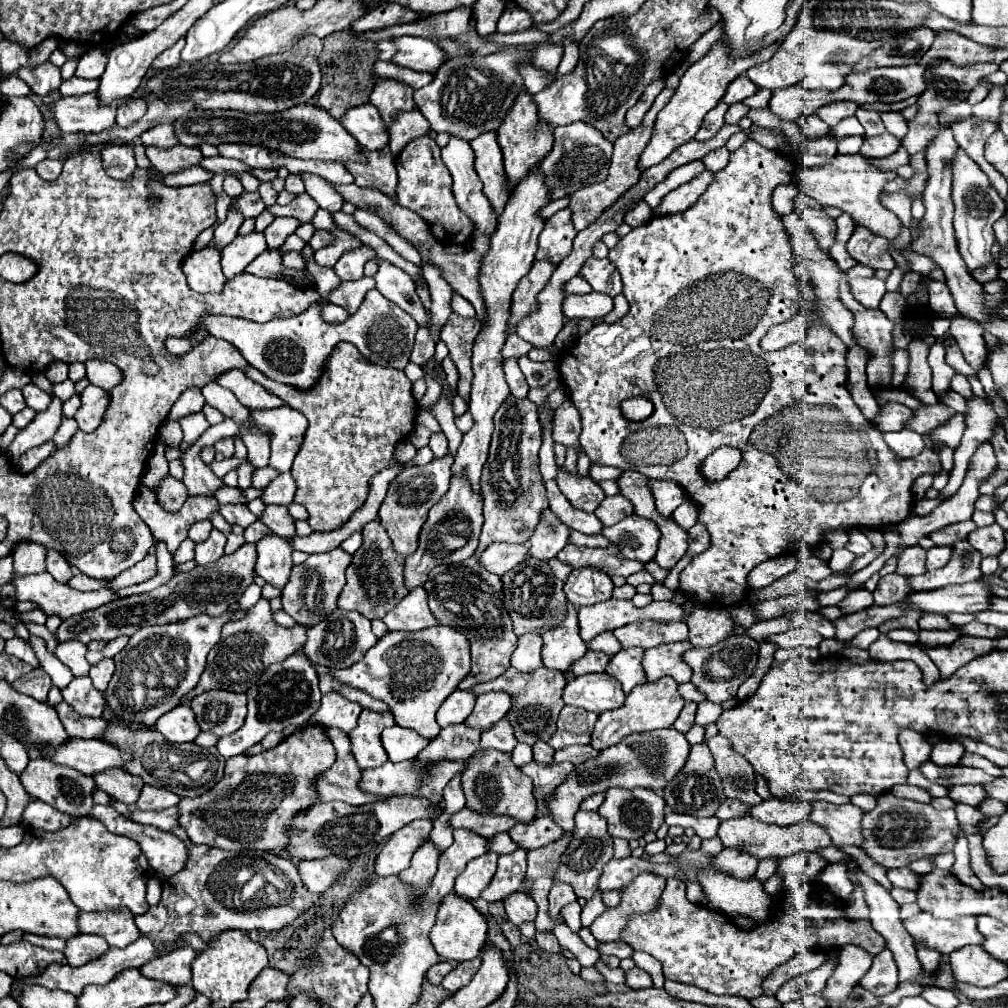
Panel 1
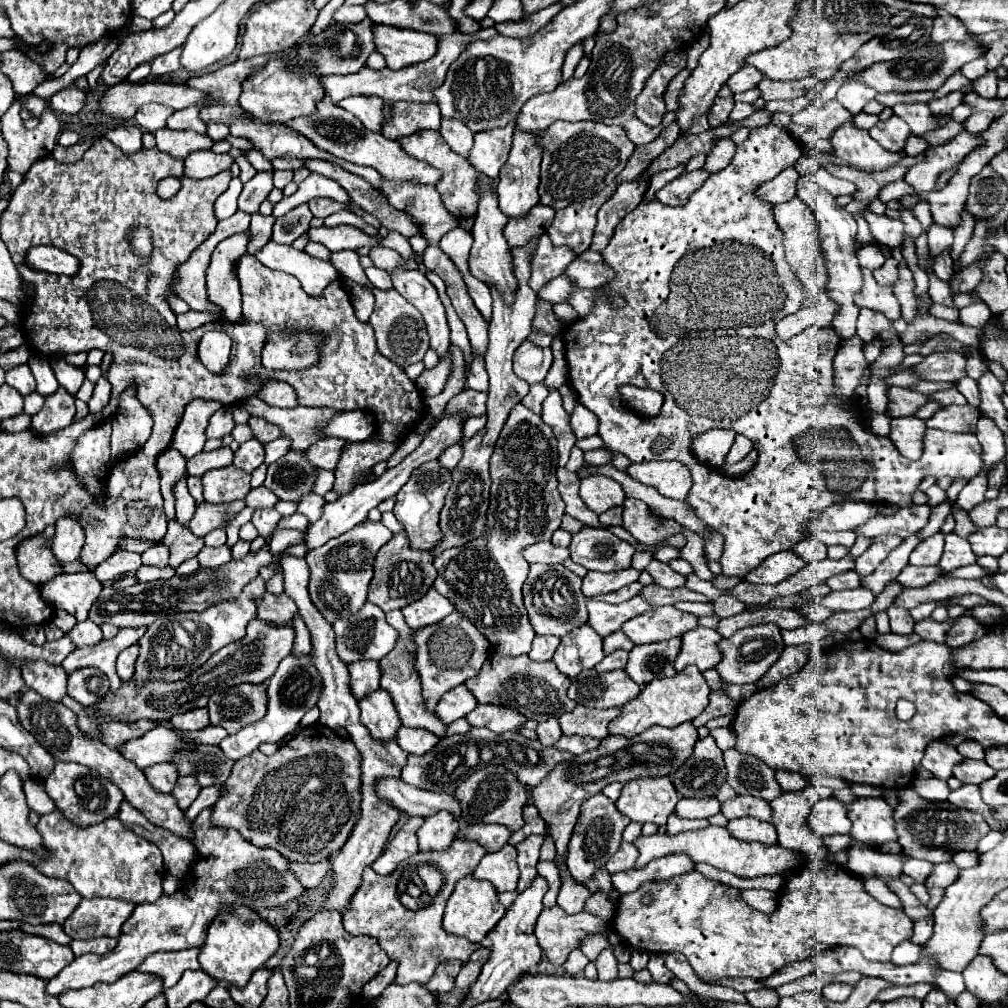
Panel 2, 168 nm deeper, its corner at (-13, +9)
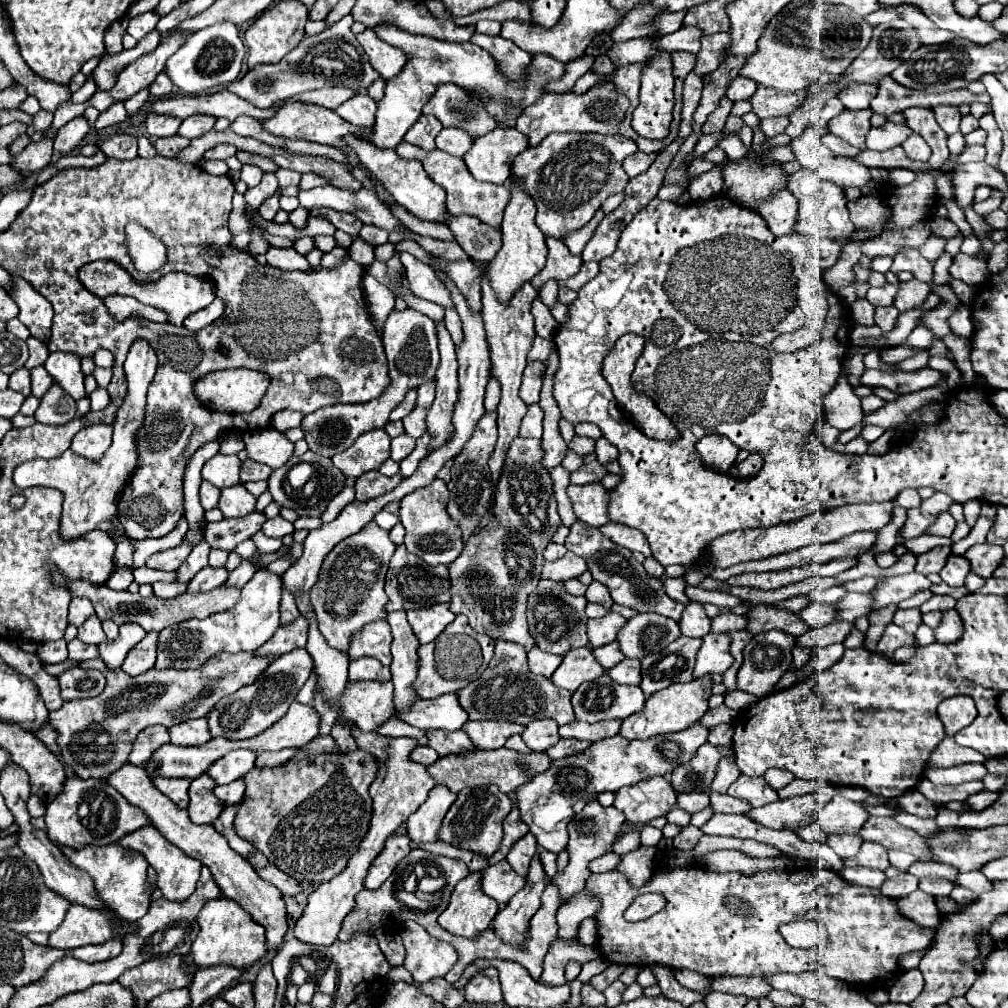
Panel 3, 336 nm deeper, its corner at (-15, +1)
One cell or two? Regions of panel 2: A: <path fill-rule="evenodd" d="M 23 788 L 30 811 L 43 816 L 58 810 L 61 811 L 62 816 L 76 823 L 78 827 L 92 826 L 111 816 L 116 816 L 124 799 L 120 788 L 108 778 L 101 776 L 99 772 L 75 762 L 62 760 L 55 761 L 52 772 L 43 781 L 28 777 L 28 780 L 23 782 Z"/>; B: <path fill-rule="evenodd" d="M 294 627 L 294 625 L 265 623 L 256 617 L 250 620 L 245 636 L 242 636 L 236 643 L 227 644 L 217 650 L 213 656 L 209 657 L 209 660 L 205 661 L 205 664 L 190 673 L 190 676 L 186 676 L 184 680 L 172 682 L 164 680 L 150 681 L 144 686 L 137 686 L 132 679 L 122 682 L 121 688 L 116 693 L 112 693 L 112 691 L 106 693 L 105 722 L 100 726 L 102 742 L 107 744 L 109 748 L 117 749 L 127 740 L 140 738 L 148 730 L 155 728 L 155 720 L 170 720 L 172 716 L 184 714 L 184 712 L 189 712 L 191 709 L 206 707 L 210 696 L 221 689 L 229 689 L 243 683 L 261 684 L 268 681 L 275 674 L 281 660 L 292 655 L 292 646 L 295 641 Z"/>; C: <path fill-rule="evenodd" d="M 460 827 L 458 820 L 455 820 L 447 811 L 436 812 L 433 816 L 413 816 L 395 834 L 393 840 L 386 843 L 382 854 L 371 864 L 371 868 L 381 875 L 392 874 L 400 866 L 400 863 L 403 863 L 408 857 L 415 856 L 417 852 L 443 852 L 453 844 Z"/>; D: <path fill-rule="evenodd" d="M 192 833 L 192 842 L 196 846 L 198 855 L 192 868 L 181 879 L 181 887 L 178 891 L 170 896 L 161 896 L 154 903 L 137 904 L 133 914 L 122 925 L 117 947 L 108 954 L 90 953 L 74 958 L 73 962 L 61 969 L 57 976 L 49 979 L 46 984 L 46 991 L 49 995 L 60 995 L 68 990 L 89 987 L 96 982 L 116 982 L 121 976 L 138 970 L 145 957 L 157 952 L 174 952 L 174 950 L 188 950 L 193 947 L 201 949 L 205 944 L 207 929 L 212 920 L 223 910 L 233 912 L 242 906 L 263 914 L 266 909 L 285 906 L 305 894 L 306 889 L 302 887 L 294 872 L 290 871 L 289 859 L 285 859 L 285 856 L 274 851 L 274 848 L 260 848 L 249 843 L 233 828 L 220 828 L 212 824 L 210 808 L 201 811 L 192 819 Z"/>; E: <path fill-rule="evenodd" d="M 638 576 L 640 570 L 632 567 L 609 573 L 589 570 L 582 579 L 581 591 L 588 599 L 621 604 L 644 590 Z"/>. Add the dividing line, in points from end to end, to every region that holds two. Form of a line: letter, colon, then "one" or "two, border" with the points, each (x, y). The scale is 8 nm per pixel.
A: two, border (43, 781), (46, 794), (58, 809)
B: two, border (105, 720), (118, 718), (131, 722), (136, 719), (149, 718), (153, 721)
C: two, border (425, 817), (416, 832), (418, 848), (420, 850)
D: one
E: two, border (636, 581), (623, 585), (615, 591), (598, 595), (596, 598)

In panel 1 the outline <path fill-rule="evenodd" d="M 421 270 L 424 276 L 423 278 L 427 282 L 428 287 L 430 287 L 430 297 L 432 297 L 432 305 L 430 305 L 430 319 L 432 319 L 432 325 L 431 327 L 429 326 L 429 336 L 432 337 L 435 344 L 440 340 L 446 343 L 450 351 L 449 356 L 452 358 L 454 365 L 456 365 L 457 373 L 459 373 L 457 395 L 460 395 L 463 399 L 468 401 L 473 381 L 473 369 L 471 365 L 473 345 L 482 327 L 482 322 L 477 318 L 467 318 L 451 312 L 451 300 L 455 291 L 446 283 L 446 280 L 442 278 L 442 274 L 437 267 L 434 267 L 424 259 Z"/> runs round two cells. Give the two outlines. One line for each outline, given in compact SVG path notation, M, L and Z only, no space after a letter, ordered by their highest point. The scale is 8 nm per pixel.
M425 259L421 270L423 278L430 287L430 297L432 297L430 319L432 319L432 325L429 326L429 336L436 344L441 340L440 332L444 325L447 325L447 319L451 315L451 300L455 291L442 278L440 270Z
M451 312L447 319L447 325L444 325L440 332L441 341L446 343L450 351L449 356L456 365L457 373L459 373L457 395L467 401L470 397L473 381L471 365L473 345L481 327L482 322L477 318L467 318Z

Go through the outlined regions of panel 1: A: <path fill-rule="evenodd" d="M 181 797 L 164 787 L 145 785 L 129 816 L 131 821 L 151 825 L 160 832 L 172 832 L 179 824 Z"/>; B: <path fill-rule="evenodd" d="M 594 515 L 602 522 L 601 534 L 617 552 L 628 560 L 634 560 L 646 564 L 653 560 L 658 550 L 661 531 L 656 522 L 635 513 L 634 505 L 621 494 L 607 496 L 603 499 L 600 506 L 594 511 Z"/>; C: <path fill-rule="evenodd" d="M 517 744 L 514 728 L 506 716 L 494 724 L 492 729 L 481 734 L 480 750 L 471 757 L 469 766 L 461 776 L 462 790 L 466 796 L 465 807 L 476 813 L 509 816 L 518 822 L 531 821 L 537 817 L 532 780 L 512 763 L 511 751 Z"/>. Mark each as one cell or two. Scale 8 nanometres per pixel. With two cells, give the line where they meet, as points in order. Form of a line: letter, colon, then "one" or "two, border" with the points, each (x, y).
A: two, border (177, 806), (164, 808), (159, 811), (134, 808)
B: two, border (634, 513), (625, 515), (618, 521), (603, 526)
C: two, border (480, 749), (496, 748), (510, 754)

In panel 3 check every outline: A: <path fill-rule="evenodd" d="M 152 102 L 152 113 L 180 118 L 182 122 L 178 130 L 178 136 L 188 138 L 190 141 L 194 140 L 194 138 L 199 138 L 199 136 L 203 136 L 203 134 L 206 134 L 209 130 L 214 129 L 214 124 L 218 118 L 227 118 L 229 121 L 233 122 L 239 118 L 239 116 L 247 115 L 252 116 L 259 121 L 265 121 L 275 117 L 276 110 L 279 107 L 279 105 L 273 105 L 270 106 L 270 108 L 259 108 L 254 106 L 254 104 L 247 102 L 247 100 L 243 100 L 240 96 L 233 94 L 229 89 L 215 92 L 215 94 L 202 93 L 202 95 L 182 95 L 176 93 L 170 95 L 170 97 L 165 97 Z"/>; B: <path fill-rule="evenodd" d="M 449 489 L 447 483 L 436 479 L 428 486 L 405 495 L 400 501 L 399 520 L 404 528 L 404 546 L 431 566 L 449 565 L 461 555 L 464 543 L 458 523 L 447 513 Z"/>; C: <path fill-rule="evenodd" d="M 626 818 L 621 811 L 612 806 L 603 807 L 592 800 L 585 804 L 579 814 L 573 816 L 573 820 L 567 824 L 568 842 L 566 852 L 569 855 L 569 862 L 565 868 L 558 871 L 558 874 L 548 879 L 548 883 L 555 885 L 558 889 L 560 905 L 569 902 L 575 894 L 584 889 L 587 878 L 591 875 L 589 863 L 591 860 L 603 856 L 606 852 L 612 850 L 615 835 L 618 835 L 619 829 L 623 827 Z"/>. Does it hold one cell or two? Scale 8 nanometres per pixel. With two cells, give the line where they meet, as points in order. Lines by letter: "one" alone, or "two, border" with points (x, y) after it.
A: two, border (215, 119), (210, 114), (196, 113), (189, 115), (182, 121)
B: one
C: one

